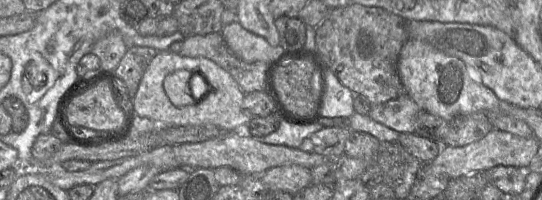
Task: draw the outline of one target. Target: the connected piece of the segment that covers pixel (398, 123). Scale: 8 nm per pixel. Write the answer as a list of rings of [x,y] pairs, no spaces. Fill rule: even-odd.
[[[406,93],[379,105],[372,105],[368,115],[399,133],[415,133],[420,107]]]

